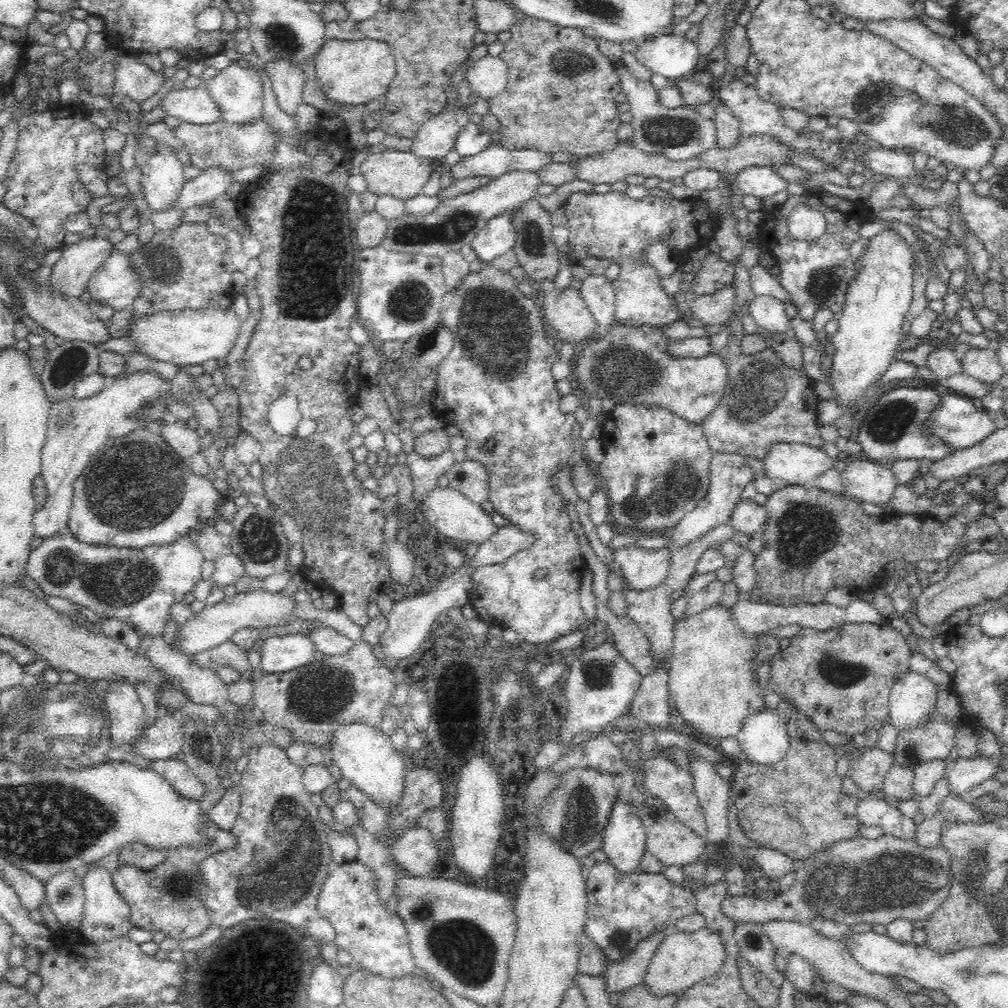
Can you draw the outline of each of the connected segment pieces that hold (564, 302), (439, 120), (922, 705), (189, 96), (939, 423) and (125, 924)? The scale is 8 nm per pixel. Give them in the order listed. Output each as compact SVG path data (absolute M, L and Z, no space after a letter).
M566 287L561 290L549 288L548 295L544 299L542 313L544 323L551 333L555 335L559 343L570 342L570 344L576 344L576 342L582 342L582 340L593 338L597 335L595 332L597 324L594 317L591 315L589 308L586 307L580 292L572 287Z
M450 82L441 111L427 118L411 138L411 152L430 162L444 158L455 150L456 138L460 130L470 122L471 114L472 103L463 103L458 88L454 88Z
M904 671L892 684L889 692L888 722L899 731L925 723L927 716L936 709L936 684L916 671Z
M201 85L180 90L174 86L162 96L157 106L167 116L177 116L178 120L192 124L210 124L221 118L208 91Z
M942 388L938 389L938 393L939 403L929 412L925 421L922 421L917 427L920 432L929 432L929 434L937 436L949 450L957 451L971 447L997 427L993 417L972 403L968 396Z
M98 861L84 864L81 887L85 892L84 912L79 928L82 935L94 940L103 941L112 937L128 936L133 924L131 923L131 910L122 895L116 890L112 872L108 872Z

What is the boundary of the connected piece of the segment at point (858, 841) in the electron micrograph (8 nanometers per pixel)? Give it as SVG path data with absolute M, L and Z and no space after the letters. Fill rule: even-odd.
M887 834L872 839L848 837L813 852L802 862L789 890L772 900L757 894L750 897L728 894L720 903L721 914L734 922L761 925L776 920L809 923L816 916L849 927L861 922L887 926L899 918L924 921L946 900L954 880L952 853L944 845L928 848L916 840Z

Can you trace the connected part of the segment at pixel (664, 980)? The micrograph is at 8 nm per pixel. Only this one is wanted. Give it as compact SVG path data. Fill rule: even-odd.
M706 927L695 932L676 931L656 947L648 964L644 984L655 996L686 991L709 977L714 977L720 971L725 957L726 945L716 931Z

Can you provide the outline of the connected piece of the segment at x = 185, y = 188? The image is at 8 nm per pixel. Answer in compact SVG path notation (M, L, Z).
M222 169L202 171L196 178L182 183L171 208L188 210L194 206L202 206L214 198L224 197L232 182L234 179L230 171L222 171Z

